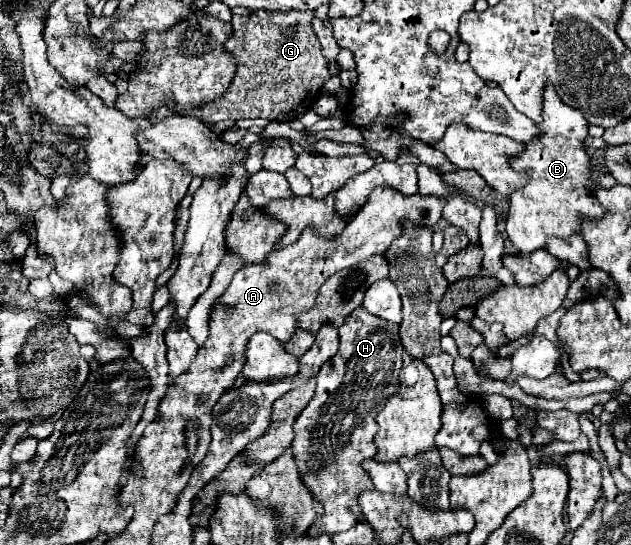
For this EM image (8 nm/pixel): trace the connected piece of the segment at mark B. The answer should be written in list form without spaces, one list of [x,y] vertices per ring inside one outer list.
[[[548,82],[542,92],[542,122],[536,124],[540,134],[510,160],[510,166],[516,172],[528,172],[530,176],[524,188],[510,194],[510,212],[506,218],[508,238],[524,258],[528,258],[534,250],[544,248],[546,240],[552,236],[568,238],[580,232],[584,216],[598,220],[604,214],[600,202],[592,196],[590,156],[582,144],[588,136],[586,124],[588,122],[582,112],[564,104],[554,86]]]

